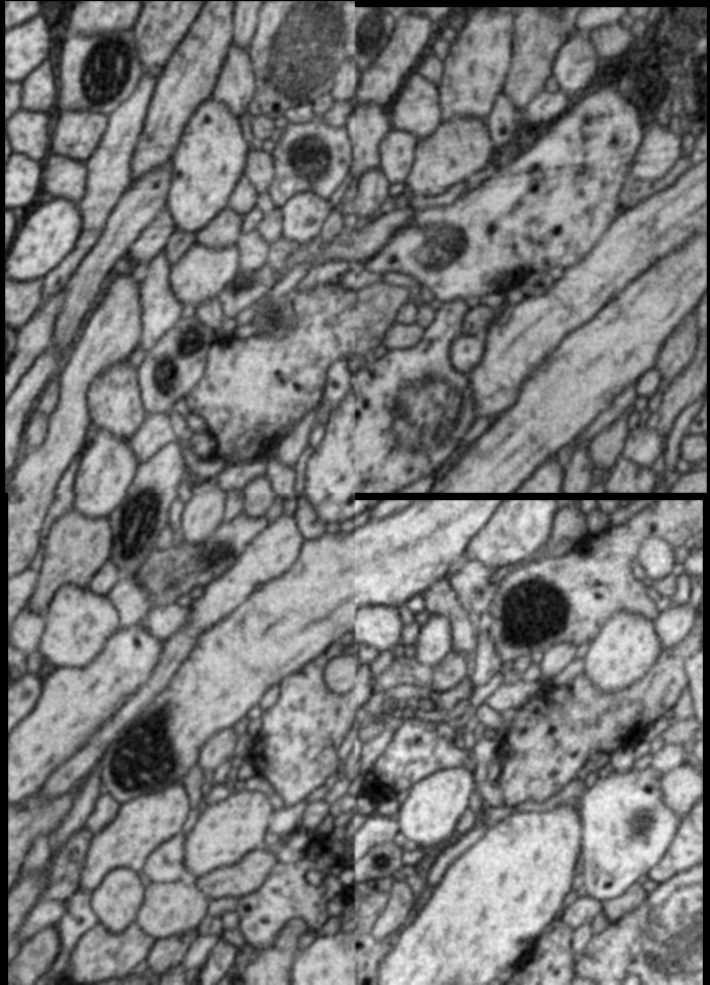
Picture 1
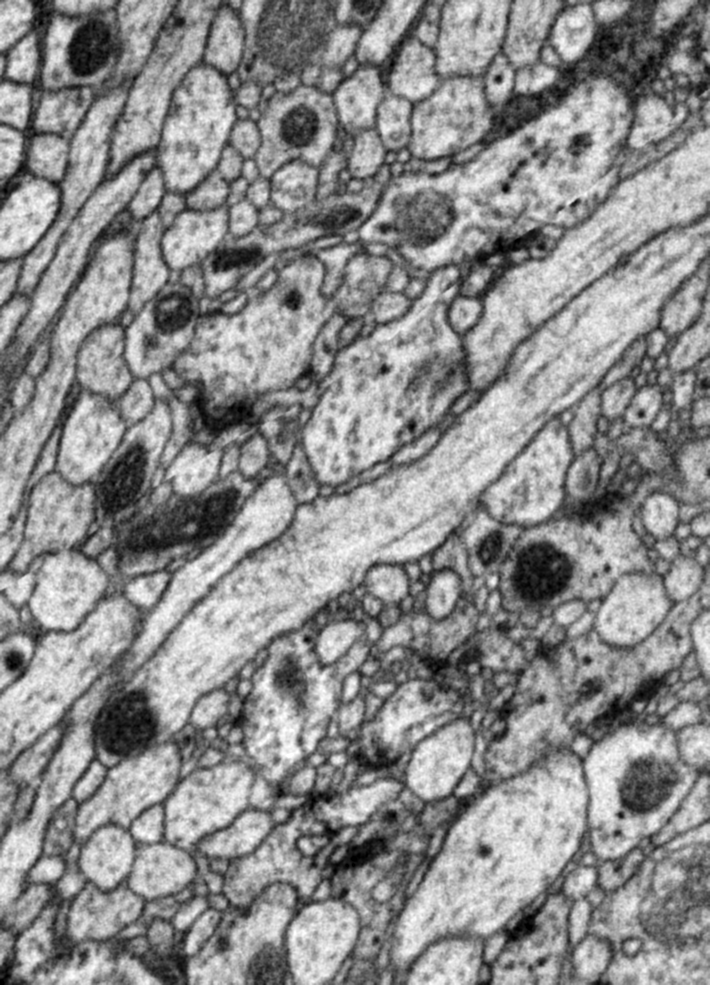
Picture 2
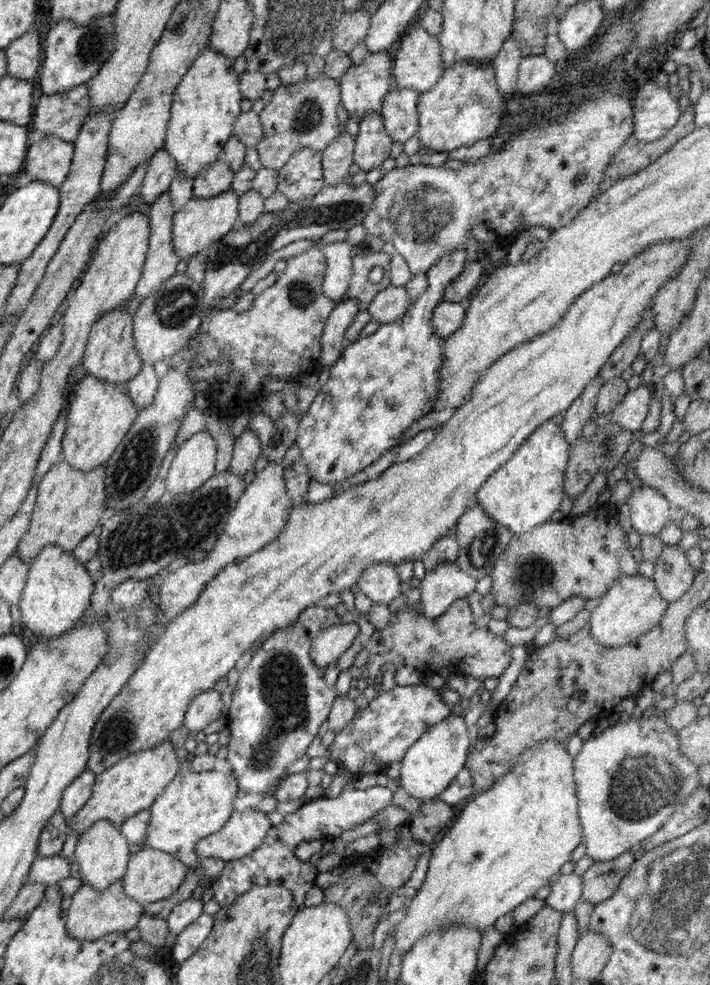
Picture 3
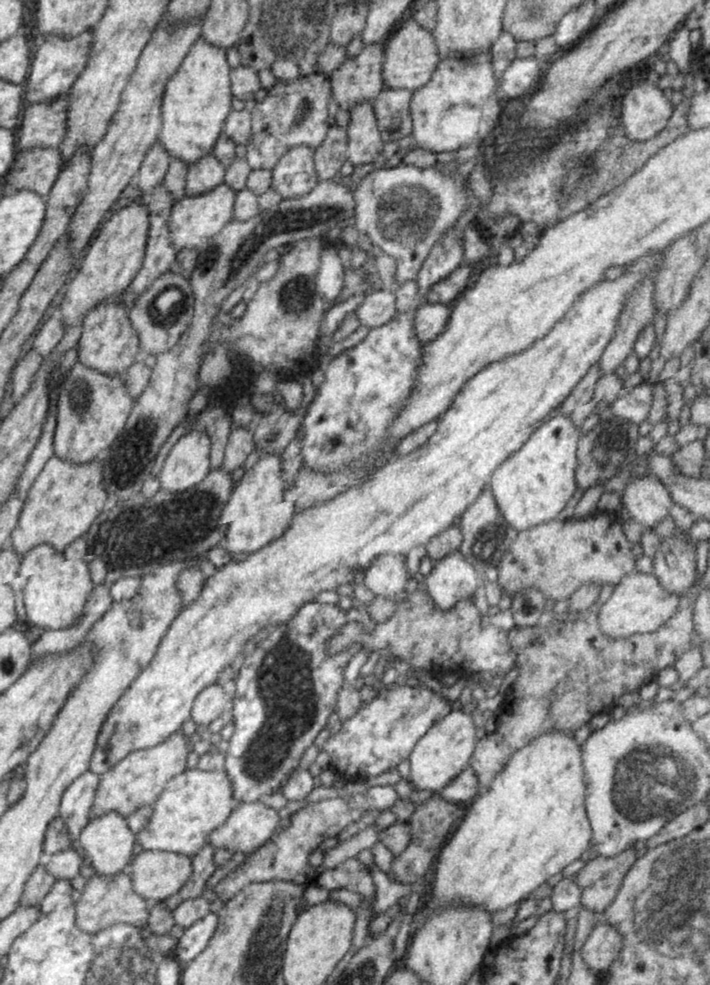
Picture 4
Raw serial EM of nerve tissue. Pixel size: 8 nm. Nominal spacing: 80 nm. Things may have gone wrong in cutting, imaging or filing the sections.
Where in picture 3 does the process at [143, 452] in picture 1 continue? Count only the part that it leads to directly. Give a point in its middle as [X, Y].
[141, 390]

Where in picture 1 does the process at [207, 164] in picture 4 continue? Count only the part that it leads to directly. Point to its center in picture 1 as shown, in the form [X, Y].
[225, 231]

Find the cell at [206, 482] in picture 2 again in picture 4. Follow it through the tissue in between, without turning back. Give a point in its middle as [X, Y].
[188, 463]

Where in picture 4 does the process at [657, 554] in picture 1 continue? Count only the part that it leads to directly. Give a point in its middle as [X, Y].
[649, 502]

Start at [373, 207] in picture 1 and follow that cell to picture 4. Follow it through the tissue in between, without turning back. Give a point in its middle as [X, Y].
[366, 145]

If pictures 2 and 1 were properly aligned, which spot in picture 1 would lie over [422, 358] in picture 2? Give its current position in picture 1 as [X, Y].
[415, 398]

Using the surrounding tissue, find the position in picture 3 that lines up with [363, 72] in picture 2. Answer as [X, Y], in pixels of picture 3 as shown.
[370, 67]

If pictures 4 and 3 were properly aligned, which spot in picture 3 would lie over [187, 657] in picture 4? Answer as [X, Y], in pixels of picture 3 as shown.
[181, 659]

